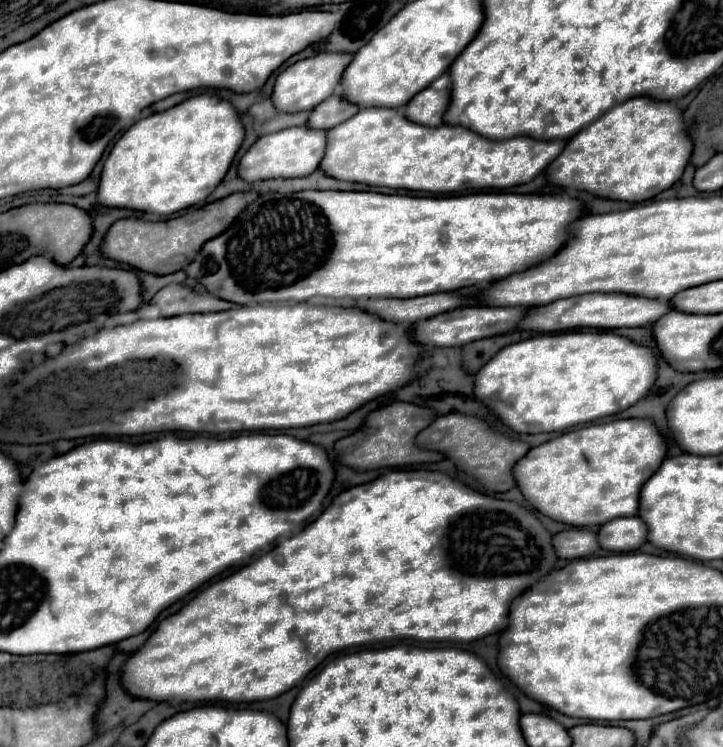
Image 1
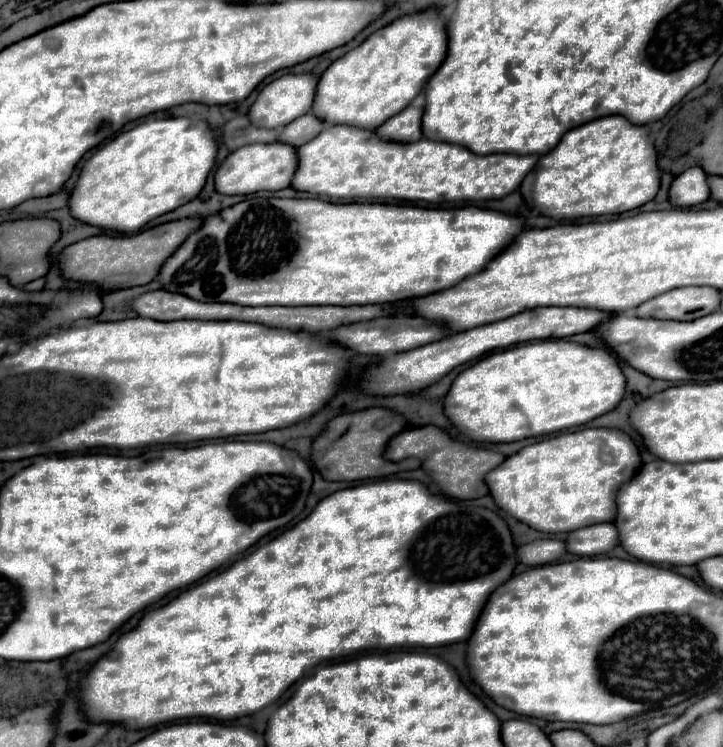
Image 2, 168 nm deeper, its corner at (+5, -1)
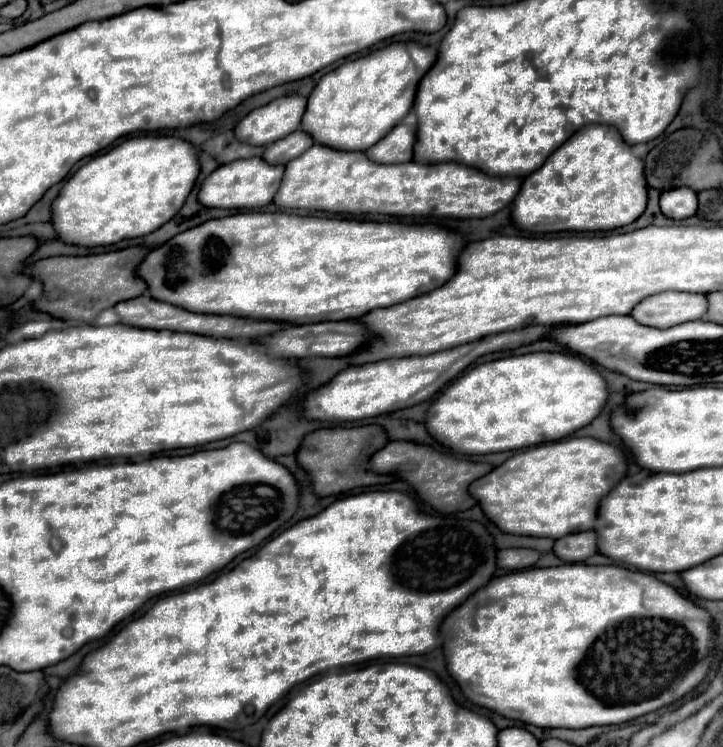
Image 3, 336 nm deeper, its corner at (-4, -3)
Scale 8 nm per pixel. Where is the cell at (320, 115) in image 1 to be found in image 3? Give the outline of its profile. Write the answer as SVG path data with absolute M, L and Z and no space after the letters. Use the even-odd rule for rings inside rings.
M298 129L298 131L290 133L290 135L286 135L284 139L268 145L262 157L264 157L268 163L272 163L272 165L278 165L278 163L280 163L280 165L286 165L288 161L292 161L294 157L302 155L302 153L304 153L306 149L310 149L312 145L314 145L314 139L312 139L306 131Z

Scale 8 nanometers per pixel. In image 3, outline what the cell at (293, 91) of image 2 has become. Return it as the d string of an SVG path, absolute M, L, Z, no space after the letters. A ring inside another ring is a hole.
M284 95L278 97L274 101L270 101L264 107L258 107L254 111L250 111L238 125L234 131L238 131L238 139L242 139L244 143L254 143L254 145L270 145L286 135L290 135L292 131L296 131L302 123L302 117L306 113L306 103L308 99L302 95Z

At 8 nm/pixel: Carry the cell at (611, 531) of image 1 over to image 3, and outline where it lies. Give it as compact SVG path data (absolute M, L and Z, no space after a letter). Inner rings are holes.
M594 531L566 535L554 543L554 553L564 561L586 561L598 553L598 537Z

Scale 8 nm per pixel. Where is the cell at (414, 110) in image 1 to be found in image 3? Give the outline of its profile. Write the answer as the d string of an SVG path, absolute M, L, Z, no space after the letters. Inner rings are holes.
M400 123L376 145L372 145L372 149L366 151L366 155L380 163L404 163L412 161L414 145L416 145L416 127Z

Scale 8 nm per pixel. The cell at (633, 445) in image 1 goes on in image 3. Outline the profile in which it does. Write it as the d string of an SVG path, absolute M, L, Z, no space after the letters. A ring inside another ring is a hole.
M572 437L564 441L538 445L510 457L506 463L502 463L482 479L476 479L470 485L470 493L478 499L486 517L494 521L502 531L514 535L560 539L570 533L594 529L602 497L606 497L620 483L622 477L626 477L626 471L628 471L628 459L620 447L594 437Z

